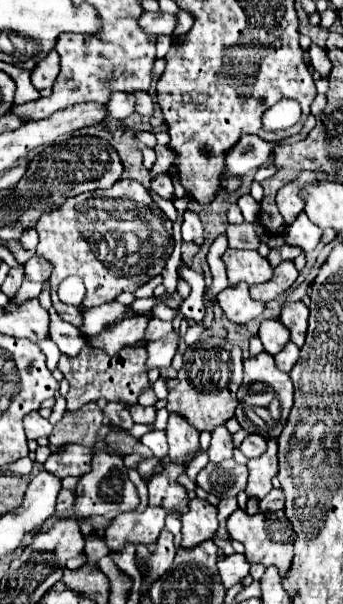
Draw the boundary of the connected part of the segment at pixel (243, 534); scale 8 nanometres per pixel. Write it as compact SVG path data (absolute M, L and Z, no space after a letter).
M236 509L228 517L226 525L228 525L230 537L240 541L246 547L244 555L250 563L262 563L266 567L276 565L280 569L280 575L282 577L286 575L286 571L290 569L290 563L292 563L292 545L296 541L296 531L292 529L292 523L284 511L270 513L270 515L262 515L262 513L248 515L244 509Z

